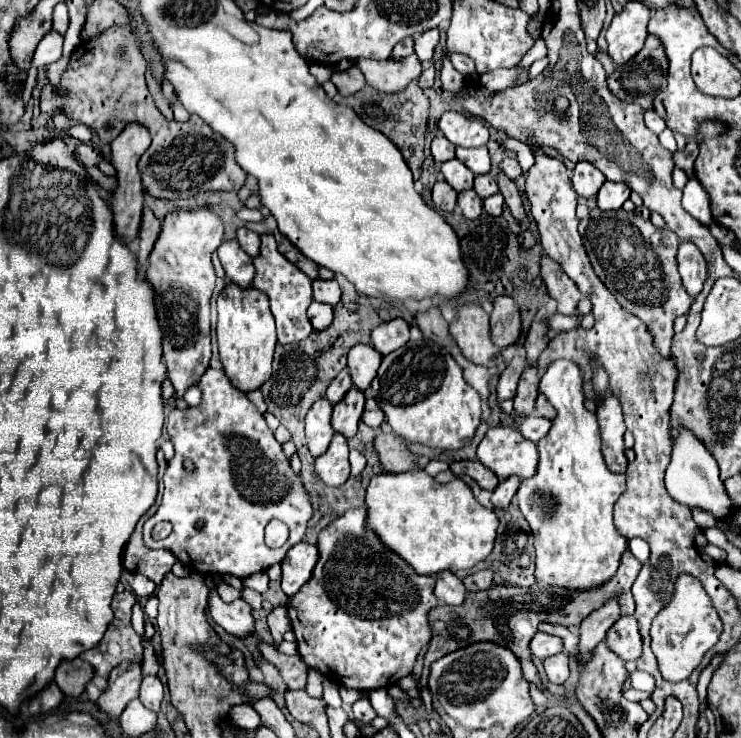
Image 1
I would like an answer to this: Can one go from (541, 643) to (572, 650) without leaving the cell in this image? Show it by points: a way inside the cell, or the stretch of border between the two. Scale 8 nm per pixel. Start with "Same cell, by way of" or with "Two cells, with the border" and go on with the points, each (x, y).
Two cells, with the border (537, 630), (561, 637), (564, 644), (565, 652)

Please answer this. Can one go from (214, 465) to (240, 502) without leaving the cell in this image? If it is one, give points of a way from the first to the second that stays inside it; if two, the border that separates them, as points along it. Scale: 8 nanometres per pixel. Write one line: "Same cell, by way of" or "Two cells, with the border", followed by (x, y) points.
Same cell, by way of (227, 485)

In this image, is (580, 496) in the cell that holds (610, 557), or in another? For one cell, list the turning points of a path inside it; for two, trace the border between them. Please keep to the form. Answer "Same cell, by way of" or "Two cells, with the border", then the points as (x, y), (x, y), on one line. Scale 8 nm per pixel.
Same cell, by way of (603, 539)

